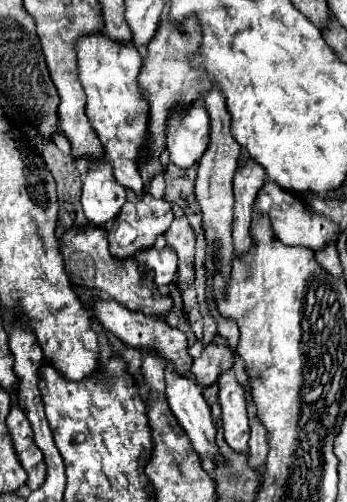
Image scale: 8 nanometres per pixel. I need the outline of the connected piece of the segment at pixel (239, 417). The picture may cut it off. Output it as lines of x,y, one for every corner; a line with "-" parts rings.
228,369
218,379
220,387
220,405
222,405
222,423
226,443
240,453
248,451
248,413
246,413
246,391
234,377
234,369

